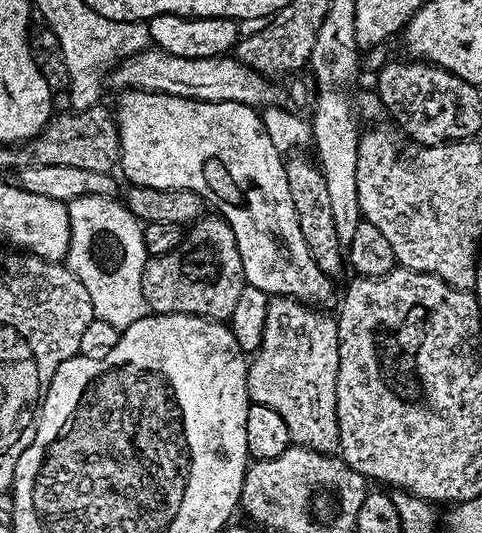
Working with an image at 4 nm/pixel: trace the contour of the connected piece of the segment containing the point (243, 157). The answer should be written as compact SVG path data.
M129 89L121 92L119 97L120 102L114 105L114 116L120 136L118 169L119 172L124 172L124 177L128 180L127 184L129 186L141 185L142 187L158 187L159 189L194 191L199 197L204 198L211 208L213 205L216 208L213 210L219 216L225 217L232 225L234 239L238 243L238 255L242 255L242 271L247 284L258 287L269 295L295 297L297 301L302 301L304 304L311 305L321 311L331 310L331 305L333 304L333 308L337 304L338 289L336 293L335 287L332 286L335 285L333 278L326 276L318 267L318 263L314 263L314 259L306 247L306 239L302 239L302 227L298 227L298 211L294 211L294 199L290 199L290 183L286 179L286 171L284 170L285 158L278 151L278 147L274 147L274 143L270 143L270 135L266 135L264 118L257 110L253 109L251 105L243 105L233 101L195 101L194 99L175 97L169 93L155 93L145 89Z

